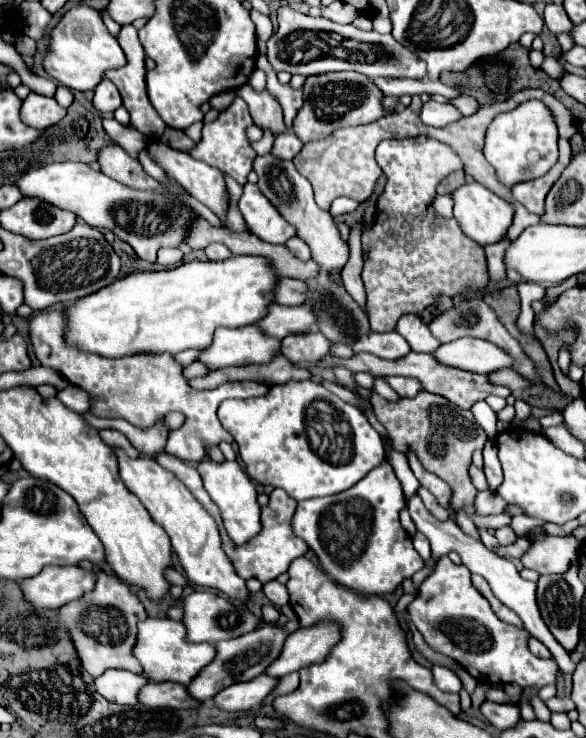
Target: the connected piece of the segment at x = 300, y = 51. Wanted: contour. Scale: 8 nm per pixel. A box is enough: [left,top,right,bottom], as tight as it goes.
[268,6,426,80]

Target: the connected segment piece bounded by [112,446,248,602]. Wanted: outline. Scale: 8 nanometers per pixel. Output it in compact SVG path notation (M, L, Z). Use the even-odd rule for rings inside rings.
M116 446L112 450L118 458L118 472L120 472L124 486L140 498L140 502L150 512L154 522L158 522L168 532L172 548L178 554L180 564L182 564L184 572L188 574L188 580L192 584L214 588L214 590L224 592L230 598L246 602L246 598L248 598L246 584L236 574L232 562L228 560L228 556L222 550L216 522L204 510L204 506L198 500L194 500L192 492L188 492L188 488L184 484L180 484L180 480L172 472L162 468L154 458L150 458L150 456L130 458L122 448L116 448Z

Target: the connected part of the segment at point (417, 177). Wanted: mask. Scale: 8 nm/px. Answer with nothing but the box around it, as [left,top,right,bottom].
[362,136,488,332]

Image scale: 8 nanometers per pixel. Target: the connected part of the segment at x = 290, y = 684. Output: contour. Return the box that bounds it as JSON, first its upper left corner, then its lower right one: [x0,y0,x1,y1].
[264,672,300,704]

